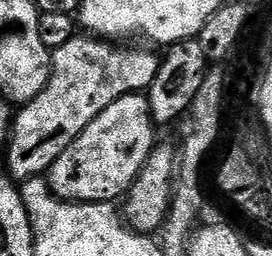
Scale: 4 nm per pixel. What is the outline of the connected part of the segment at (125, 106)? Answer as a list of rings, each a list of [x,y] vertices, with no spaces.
[[[137,93],[118,97],[114,105],[106,105],[106,109],[102,109],[102,113],[98,113],[98,117],[94,117],[94,121],[86,125],[86,129],[82,129],[80,136],[58,156],[52,167],[48,168],[46,178],[49,189],[67,203],[112,203],[116,198],[119,200],[127,196],[132,182],[144,167],[157,142],[155,130],[157,131],[157,128],[148,113],[147,94]]]

